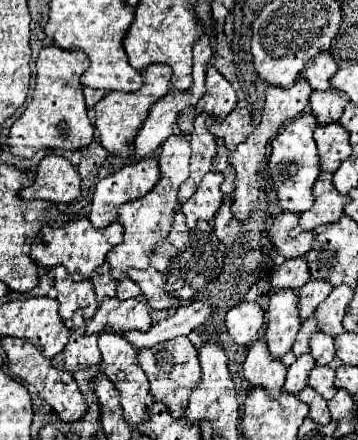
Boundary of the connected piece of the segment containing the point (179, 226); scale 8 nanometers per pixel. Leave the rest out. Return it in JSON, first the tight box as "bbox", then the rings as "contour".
{"bbox":[127,211,225,309],"contour":[[[181,211],[173,217],[173,227],[165,241],[153,253],[149,269],[129,269],[127,277],[131,277],[139,289],[143,291],[149,307],[153,309],[169,309],[179,305],[189,305],[197,299],[207,299],[211,295],[211,287],[219,279],[223,269],[223,253],[225,245],[217,241],[213,233],[213,225],[207,221],[197,221],[195,229],[187,229],[185,215]]]}

